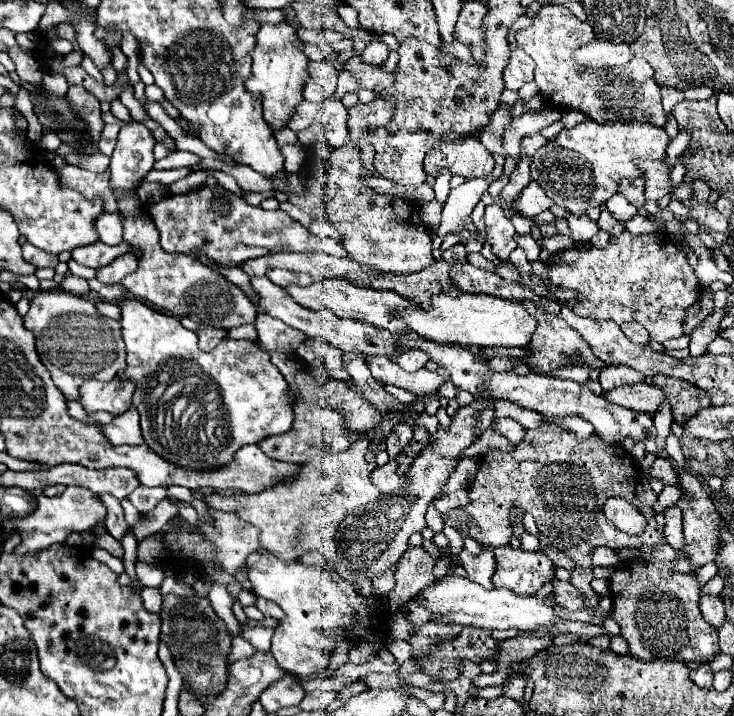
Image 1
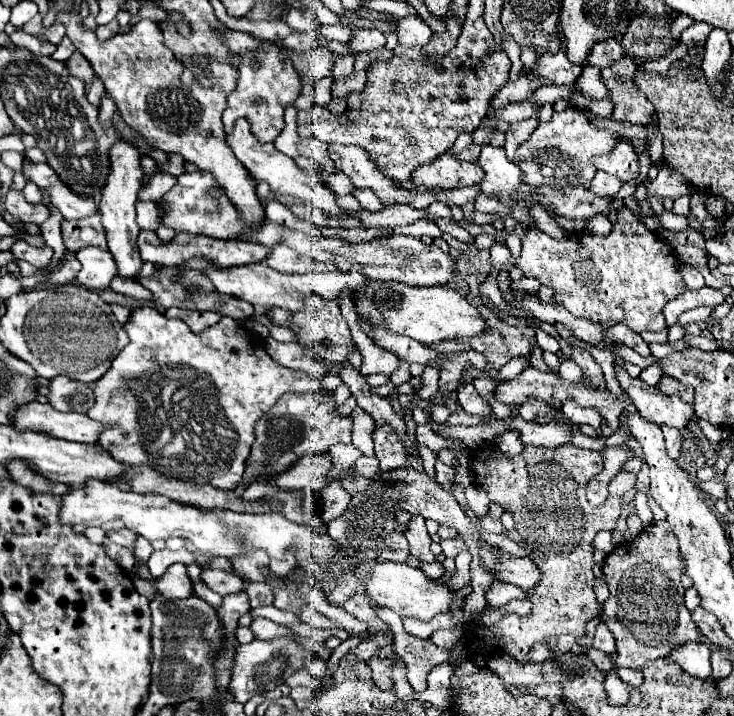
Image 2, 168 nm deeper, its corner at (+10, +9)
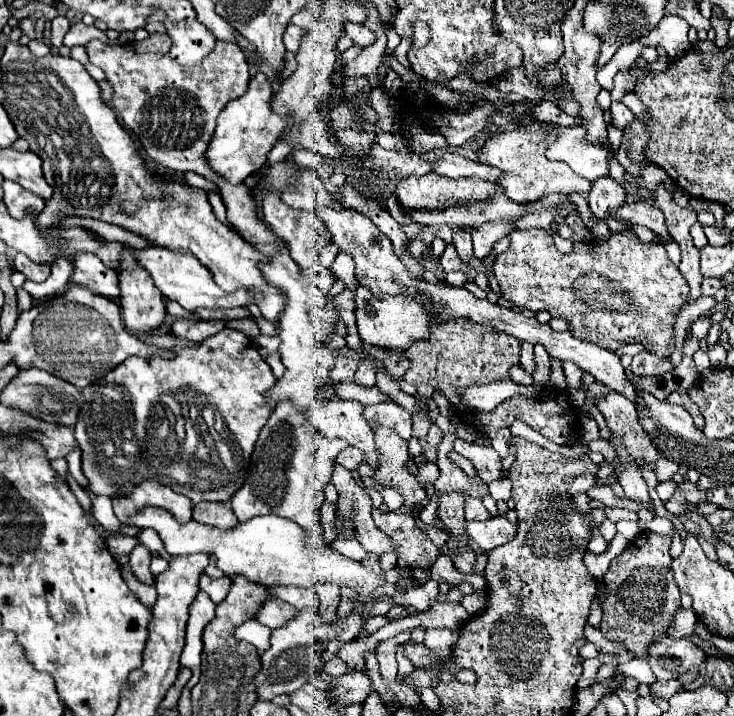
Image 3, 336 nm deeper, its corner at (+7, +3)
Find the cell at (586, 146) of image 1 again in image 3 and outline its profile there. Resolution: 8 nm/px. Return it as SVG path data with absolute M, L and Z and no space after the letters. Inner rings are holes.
M531 125L531 127L517 127L513 131L503 131L503 133L495 133L481 149L479 155L479 163L483 165L491 165L495 169L501 169L503 177L499 177L499 185L501 189L507 193L507 197L515 203L525 203L525 201L535 201L541 199L545 195L553 195L553 193L581 193L587 195L591 189L591 181L575 175L573 171L569 171L567 163L559 163L559 161L549 161L545 157L545 149L549 147L547 133L541 131L539 125Z

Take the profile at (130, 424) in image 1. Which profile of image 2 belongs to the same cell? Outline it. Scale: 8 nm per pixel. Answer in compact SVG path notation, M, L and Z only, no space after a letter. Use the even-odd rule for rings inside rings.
M34 401L12 413L16 431L40 431L76 443L96 443L106 425L82 413L60 413L50 403Z

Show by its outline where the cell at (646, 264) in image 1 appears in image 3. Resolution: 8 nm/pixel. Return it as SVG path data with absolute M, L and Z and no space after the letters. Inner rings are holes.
M545 229L511 231L509 249L493 261L495 279L503 289L503 297L519 307L549 311L551 317L565 319L571 335L581 341L591 341L603 349L615 349L625 343L641 343L649 347L649 353L661 359L671 357L675 351L675 319L687 299L689 285L677 265L667 257L665 247L661 243L643 243L631 229L627 229L623 233L613 233L603 243L575 243L573 253L565 255L555 247L549 233L551 231Z

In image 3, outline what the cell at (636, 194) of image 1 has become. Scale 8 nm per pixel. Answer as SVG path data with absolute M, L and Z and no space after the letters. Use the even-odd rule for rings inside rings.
M599 177L589 191L589 207L597 219L607 219L607 213L615 213L625 203L625 187L609 177Z

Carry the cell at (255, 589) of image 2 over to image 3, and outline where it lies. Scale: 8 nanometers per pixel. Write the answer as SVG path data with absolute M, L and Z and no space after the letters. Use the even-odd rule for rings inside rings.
M269 597L269 599L261 605L261 609L259 609L259 613L257 613L257 619L259 619L263 625L267 625L269 629L275 629L275 627L281 627L281 625L285 625L287 621L291 621L291 617L295 617L295 615L297 615L297 609L295 609L293 605L281 601L281 599L277 599L277 597Z

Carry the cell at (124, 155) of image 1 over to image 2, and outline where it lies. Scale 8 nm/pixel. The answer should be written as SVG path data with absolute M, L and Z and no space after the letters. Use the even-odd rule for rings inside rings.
M128 139L116 141L110 147L110 173L108 173L106 185L102 189L102 199L100 199L100 213L102 213L102 225L106 229L106 237L108 237L108 249L118 263L120 277L134 277L142 269L142 259L136 247L136 237L140 229L136 225L136 209L134 209L136 195L142 185L140 159L142 155L132 141Z

